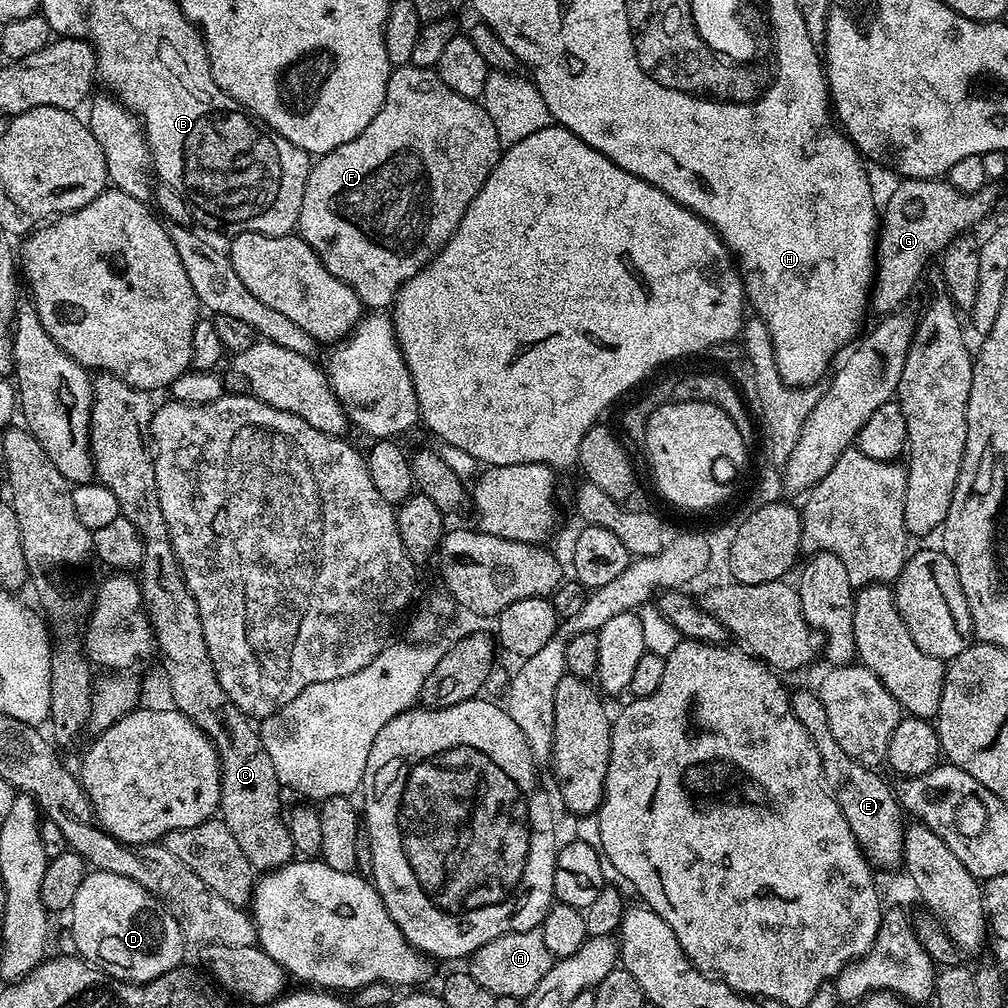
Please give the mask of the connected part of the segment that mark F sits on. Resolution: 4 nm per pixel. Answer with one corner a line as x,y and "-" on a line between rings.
415,63
393,67
386,86
386,98
378,114
374,114
374,122
370,122
370,126
366,126
366,130
362,130
358,138
319,157
308,169
306,190
302,194
302,210
298,225
300,239
306,241
316,251
316,257
324,263
326,270
330,270
330,274
334,274
334,278
352,287
361,305
368,310
387,309
395,301
396,293
401,286
410,278
414,278
414,274
418,274
443,250
446,242
455,234
462,222
462,214
466,214
470,202
476,197
478,190
482,190
486,178
494,170
502,155
498,130
494,130
494,122
490,122
490,114
486,114
483,103
480,100
466,98
462,94
454,94
454,90
450,90
450,86
446,86
446,82
442,82
442,78
431,67
416,67

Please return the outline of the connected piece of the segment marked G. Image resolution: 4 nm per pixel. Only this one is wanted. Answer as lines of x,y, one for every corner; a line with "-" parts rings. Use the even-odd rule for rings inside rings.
904,178
901,184
888,196
888,201
883,201
882,215
878,220
878,239
876,241
876,274
870,304
877,308
880,314
897,311
908,300
908,295
916,288
924,267
931,262
932,256
939,257
948,243
960,233
967,233
975,229
979,220
984,220
996,208
1000,200
1000,184
989,182
976,192
960,192
954,185
949,184
947,179
933,178
930,180
914,180

